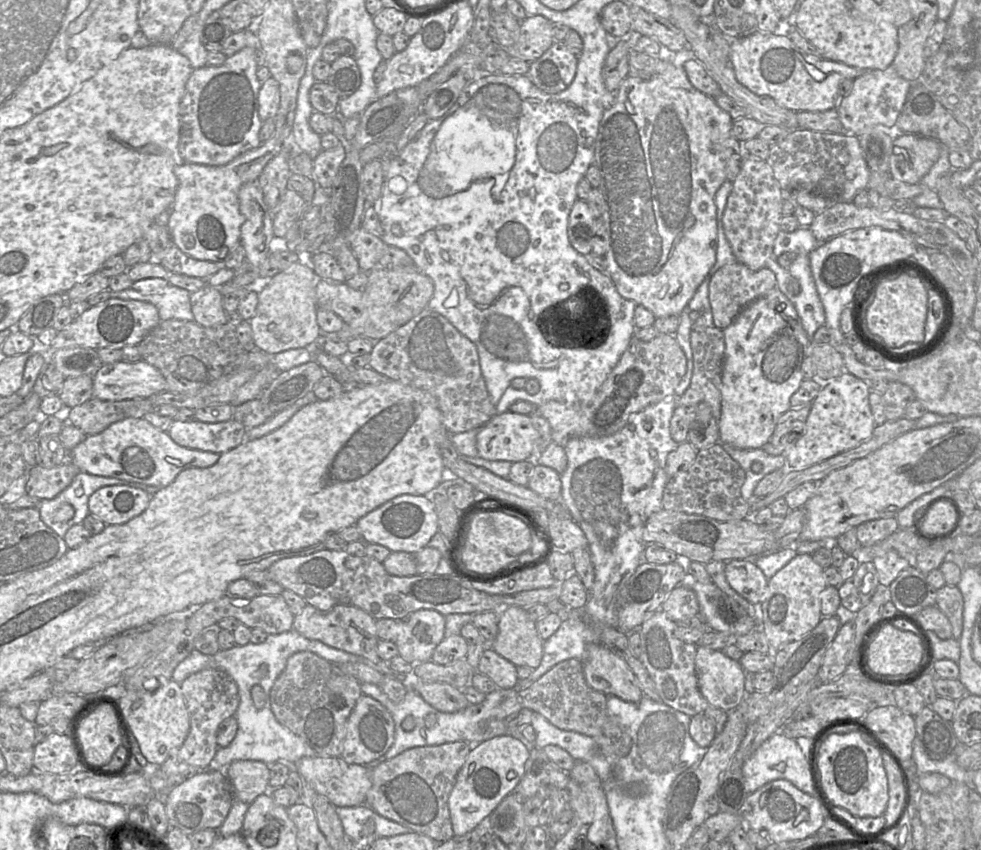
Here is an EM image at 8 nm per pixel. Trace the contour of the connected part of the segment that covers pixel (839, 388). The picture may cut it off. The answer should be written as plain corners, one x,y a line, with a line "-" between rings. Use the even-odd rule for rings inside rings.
847,372
823,387
811,405
805,428
794,442
787,443
783,456
788,470
803,470
867,441
875,428
869,404
868,383

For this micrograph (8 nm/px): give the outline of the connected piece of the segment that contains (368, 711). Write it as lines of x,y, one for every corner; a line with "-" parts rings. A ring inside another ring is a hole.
362,694
346,723
341,758
349,764
369,764
390,749
394,742
394,731
394,720
389,711
374,698

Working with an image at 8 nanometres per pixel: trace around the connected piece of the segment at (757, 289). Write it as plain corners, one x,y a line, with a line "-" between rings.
738,261
721,267
712,276
709,283
709,302
714,326
724,330
748,304
776,286
775,274
767,267
754,271

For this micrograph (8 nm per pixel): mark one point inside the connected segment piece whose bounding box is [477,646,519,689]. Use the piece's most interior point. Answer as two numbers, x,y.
503,673

